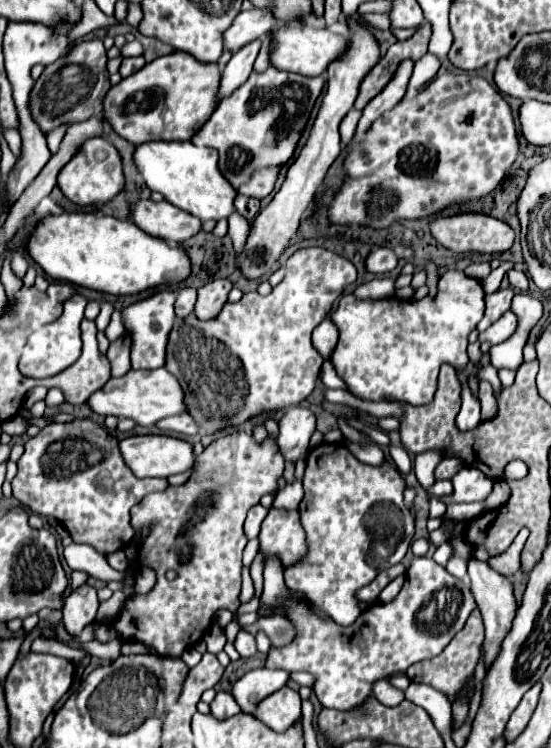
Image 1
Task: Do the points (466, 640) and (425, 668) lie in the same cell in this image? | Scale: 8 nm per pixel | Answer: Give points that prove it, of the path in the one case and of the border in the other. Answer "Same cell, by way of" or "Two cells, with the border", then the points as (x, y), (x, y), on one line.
Same cell, by way of (455, 660)

